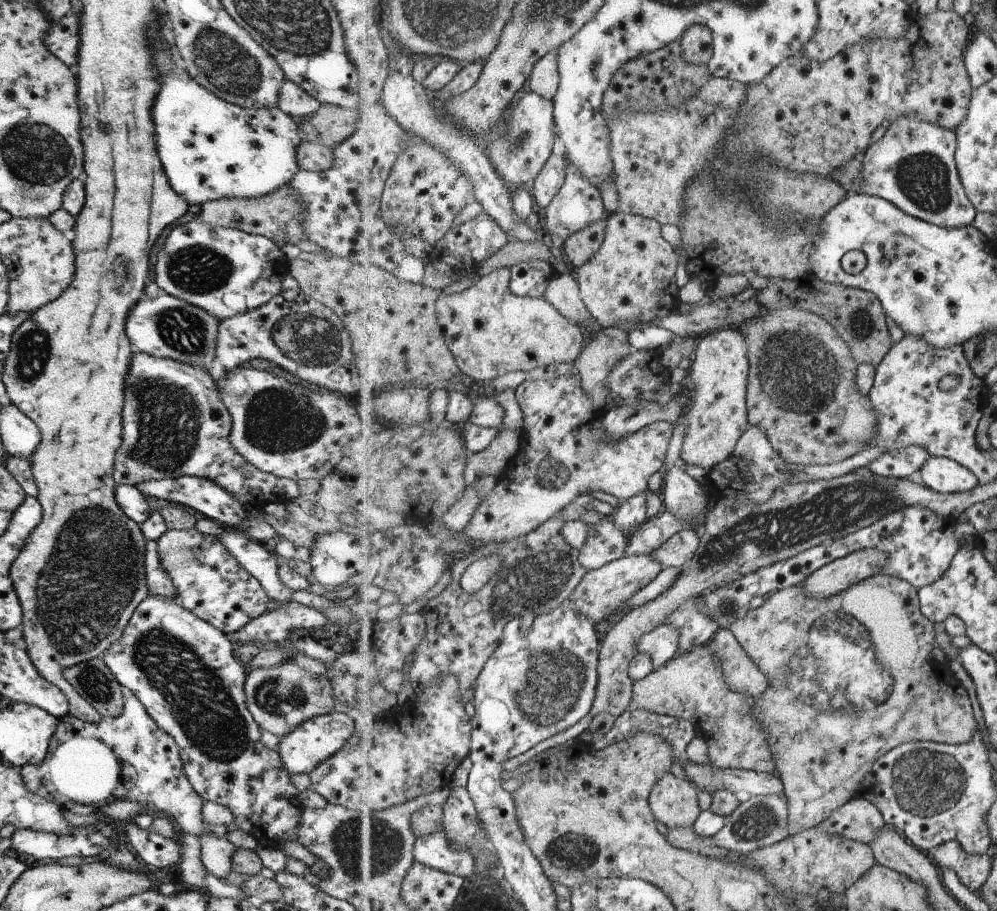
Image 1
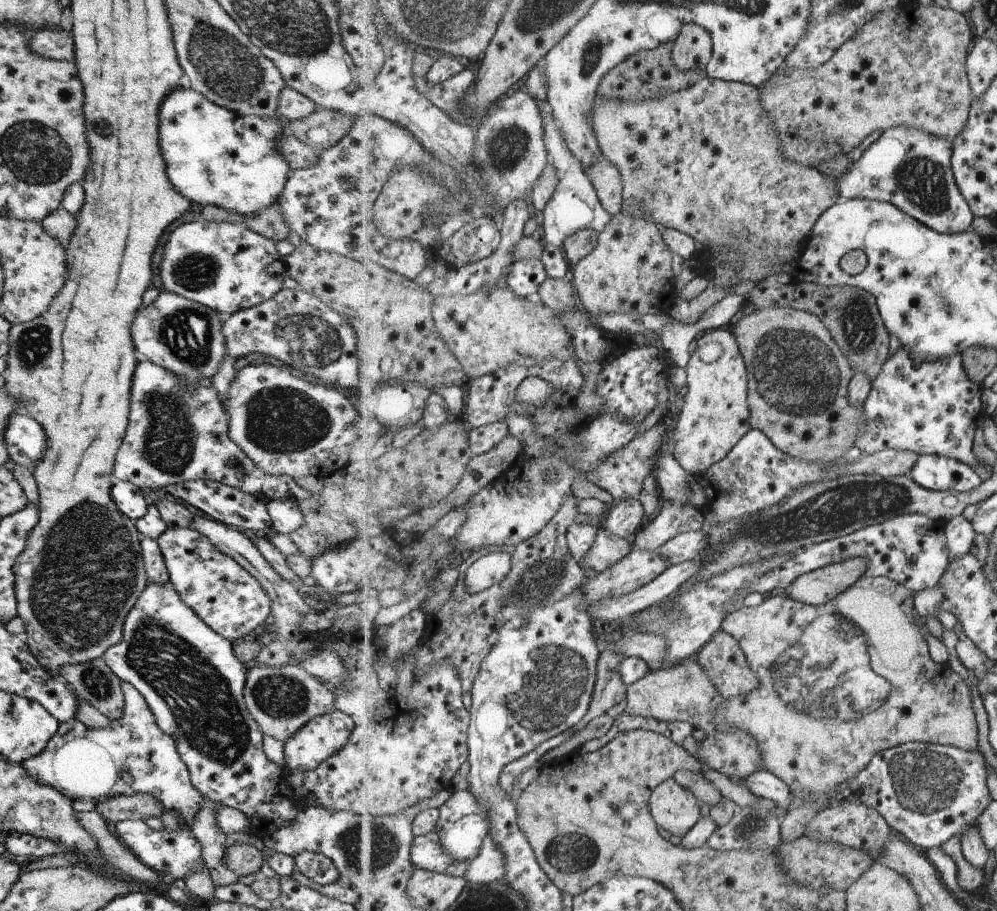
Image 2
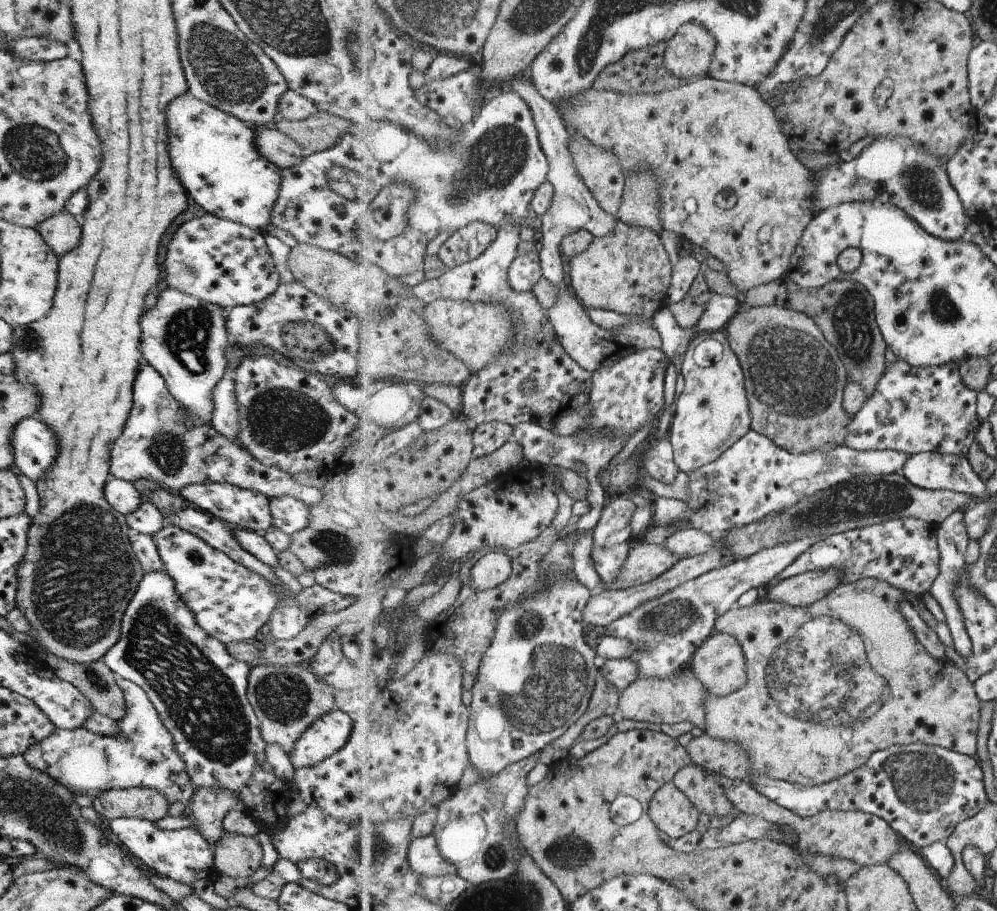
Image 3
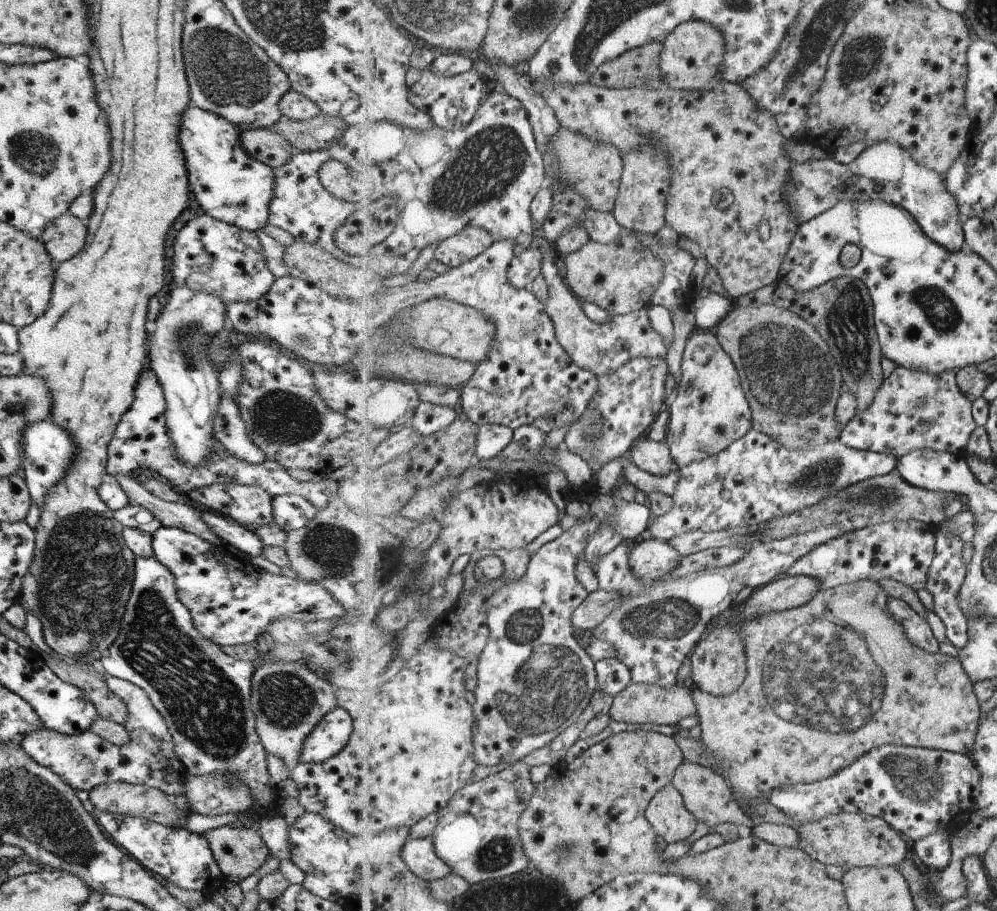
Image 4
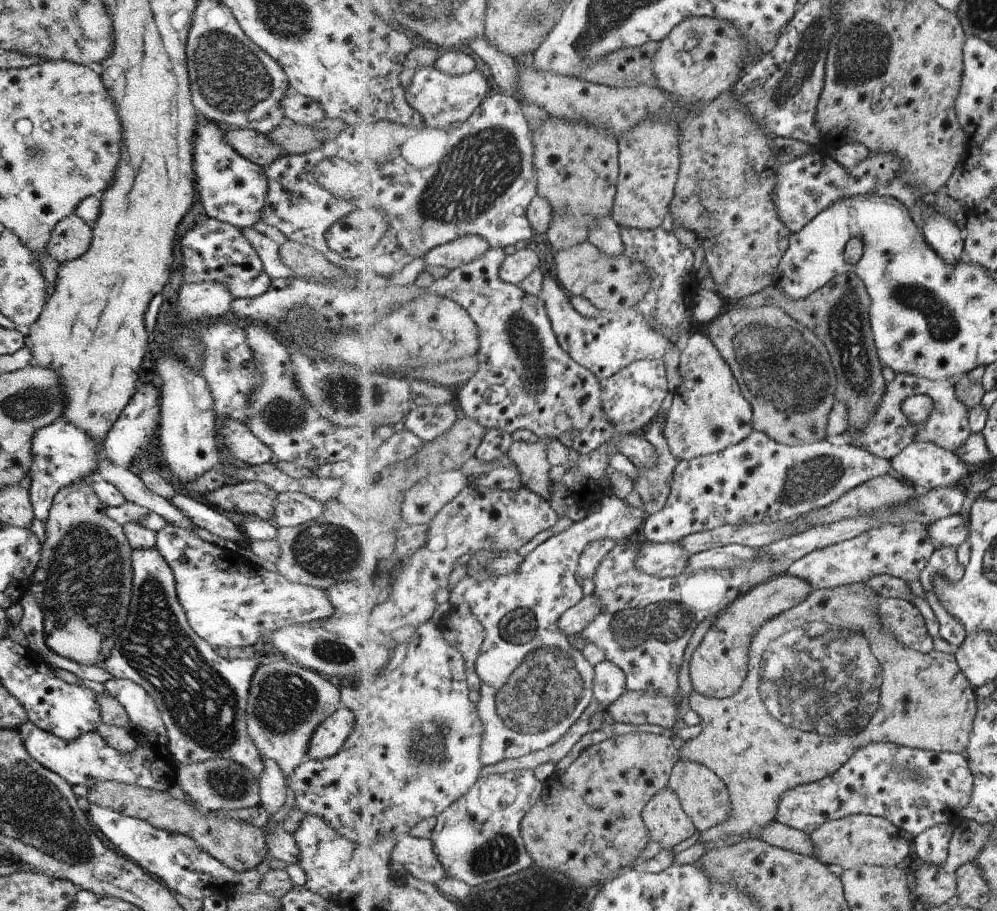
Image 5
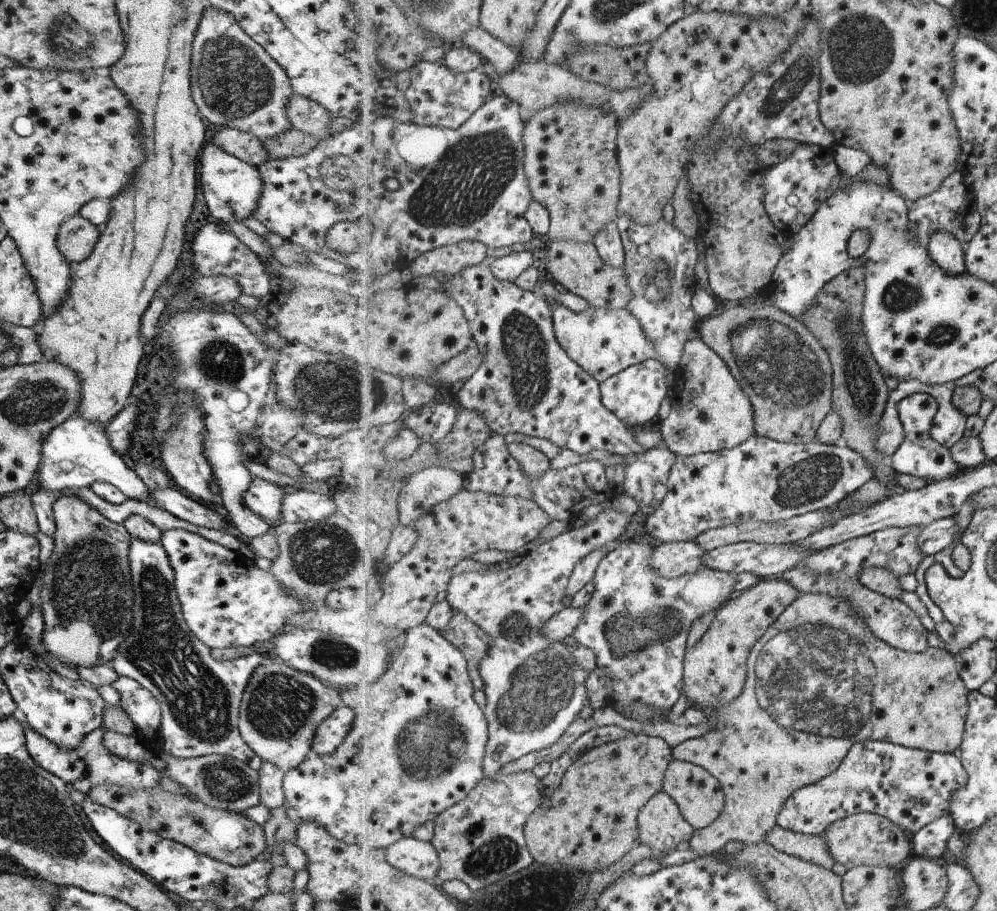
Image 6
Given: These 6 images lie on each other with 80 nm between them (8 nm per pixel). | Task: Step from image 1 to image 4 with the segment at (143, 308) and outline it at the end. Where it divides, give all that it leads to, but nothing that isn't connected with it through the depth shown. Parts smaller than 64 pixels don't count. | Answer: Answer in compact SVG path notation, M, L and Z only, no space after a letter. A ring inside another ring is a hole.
M173 286L172 289L167 291L165 307L151 323L151 334L147 334L147 356L149 368L163 392L165 428L173 452L187 468L197 468L217 454L213 450L216 441L213 418L219 404L217 368L209 362L205 348L211 342L211 336L221 332L227 305L213 294L193 293L187 286Z

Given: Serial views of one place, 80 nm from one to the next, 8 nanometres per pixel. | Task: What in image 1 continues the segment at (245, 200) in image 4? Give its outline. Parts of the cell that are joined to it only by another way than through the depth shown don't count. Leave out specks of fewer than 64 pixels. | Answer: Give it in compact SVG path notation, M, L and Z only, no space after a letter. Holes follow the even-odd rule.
M163 38L163 42L159 42L159 46L153 52L153 64L157 66L160 75L160 89L150 110L156 153L169 186L190 209L192 206L200 206L221 197L257 198L290 182L291 177L299 171L296 148L305 141L304 136L301 136L300 124L296 124L288 114L281 112L277 105L269 108L251 108L218 99L191 78L182 66L170 38L169 44Z

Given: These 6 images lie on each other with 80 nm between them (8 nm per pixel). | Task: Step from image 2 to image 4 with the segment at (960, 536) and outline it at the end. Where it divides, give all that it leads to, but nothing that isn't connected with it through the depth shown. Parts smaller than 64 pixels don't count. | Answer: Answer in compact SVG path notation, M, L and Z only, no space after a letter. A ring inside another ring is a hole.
M945 527L937 528L936 533L936 558L932 562L930 576L926 589L932 594L934 600L934 611L941 617L945 623L946 633L951 644L955 645L959 651L963 651L969 644L968 618L964 610L960 607L961 587L964 586L966 575L968 574L968 564L965 564L963 558L963 549L965 541L957 535L951 535L952 532Z

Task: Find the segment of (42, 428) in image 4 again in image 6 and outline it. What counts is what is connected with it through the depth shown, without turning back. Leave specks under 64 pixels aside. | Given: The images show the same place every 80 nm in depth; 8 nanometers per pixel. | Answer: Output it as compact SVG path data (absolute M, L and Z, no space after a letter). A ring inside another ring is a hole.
M78 415L69 416L65 422L55 426L41 440L41 460L37 466L37 476L29 490L30 502L35 512L38 531L53 538L55 524L52 516L52 505L57 492L69 488L89 487L93 482L104 481L115 486L126 498L145 502L155 507L147 494L145 484L137 478L132 470L121 460L121 455L111 450L105 436L105 426L99 422L87 422Z

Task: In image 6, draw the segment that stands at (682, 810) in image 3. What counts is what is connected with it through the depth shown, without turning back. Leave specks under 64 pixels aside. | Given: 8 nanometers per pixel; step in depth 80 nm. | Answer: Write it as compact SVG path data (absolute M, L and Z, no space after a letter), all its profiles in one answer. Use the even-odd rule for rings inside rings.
M667 792L658 793L649 800L648 804L641 810L638 817L639 845L651 846L653 850L662 852L672 852L682 842L690 842L693 839L695 829L684 818L677 801L673 800Z

